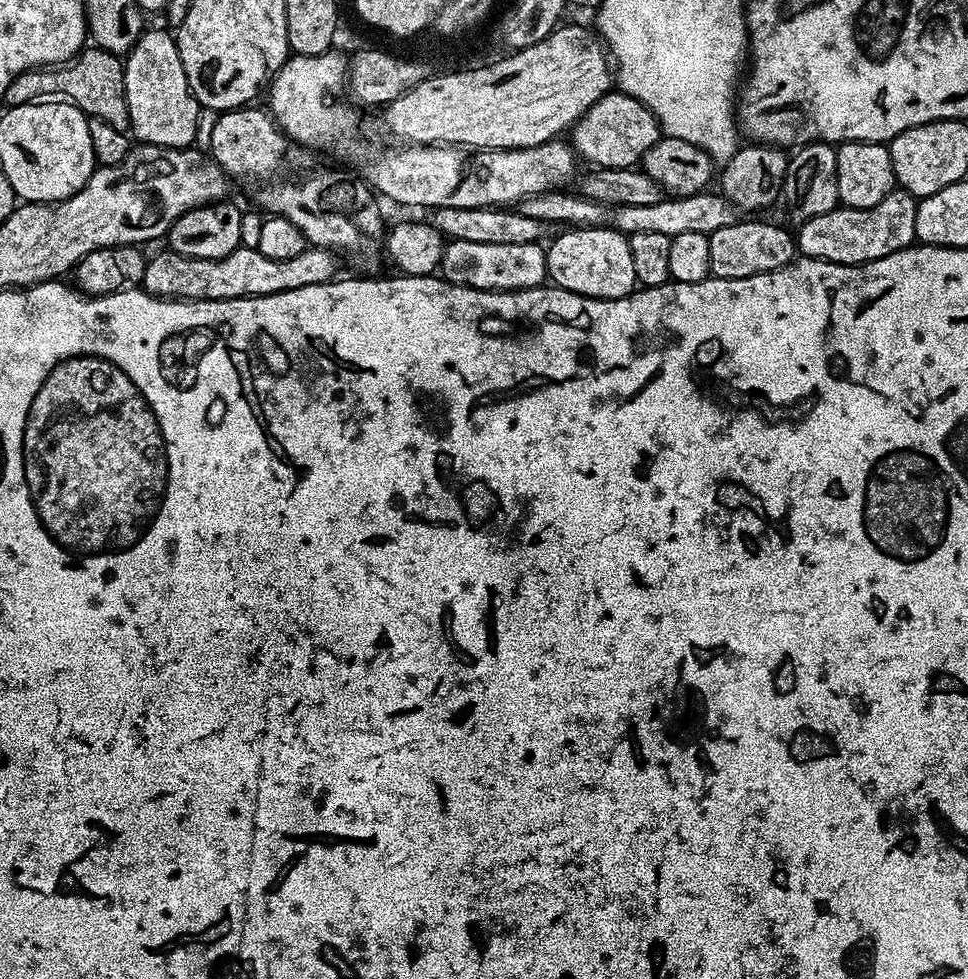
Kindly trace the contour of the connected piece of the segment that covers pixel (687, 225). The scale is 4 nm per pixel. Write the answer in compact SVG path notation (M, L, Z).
M705 190L689 196L661 198L658 202L654 202L654 206L613 207L610 212L611 227L627 237L643 233L666 234L670 237L678 234L711 236L714 230L722 230L722 226L735 224L737 219L736 207L716 190Z

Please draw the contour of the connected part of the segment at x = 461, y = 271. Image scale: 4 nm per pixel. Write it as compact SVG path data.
M448 240L444 245L444 253L440 259L439 275L463 288L476 288L479 292L517 292L523 288L538 288L545 283L548 267L546 252L539 243L522 246L482 246L482 242L462 242Z

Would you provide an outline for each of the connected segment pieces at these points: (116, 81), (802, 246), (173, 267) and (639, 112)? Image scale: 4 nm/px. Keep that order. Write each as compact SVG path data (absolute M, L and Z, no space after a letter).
M95 46L85 47L79 56L63 66L48 66L43 70L18 74L14 82L10 82L2 100L8 108L58 100L72 104L93 120L110 122L114 130L129 131L124 60Z
M896 186L886 198L882 198L882 202L878 202L878 206L837 206L828 213L818 214L799 225L795 233L799 255L809 260L829 260L831 264L868 264L886 258L886 254L911 248L916 240L914 218L917 203L917 197Z
M309 246L295 258L266 258L257 248L239 247L217 260L190 258L171 250L147 257L143 291L162 300L236 300L239 296L269 296L302 286L329 283L337 275L337 253Z
M609 90L572 125L570 143L581 161L589 160L592 163L589 165L596 168L631 168L641 163L661 135L655 114L642 106L638 98L630 98L630 94L619 90Z

